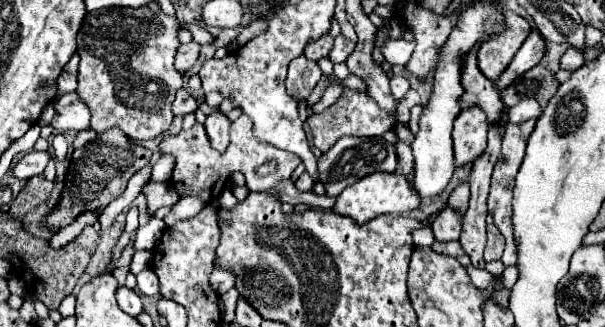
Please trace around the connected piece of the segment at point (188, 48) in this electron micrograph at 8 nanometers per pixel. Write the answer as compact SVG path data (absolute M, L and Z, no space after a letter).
M197 42L181 44L179 50L177 50L177 56L175 56L175 66L177 66L177 70L181 70L181 72L189 70L189 68L195 64L197 56L199 56L199 48L201 48L201 46L199 46Z

